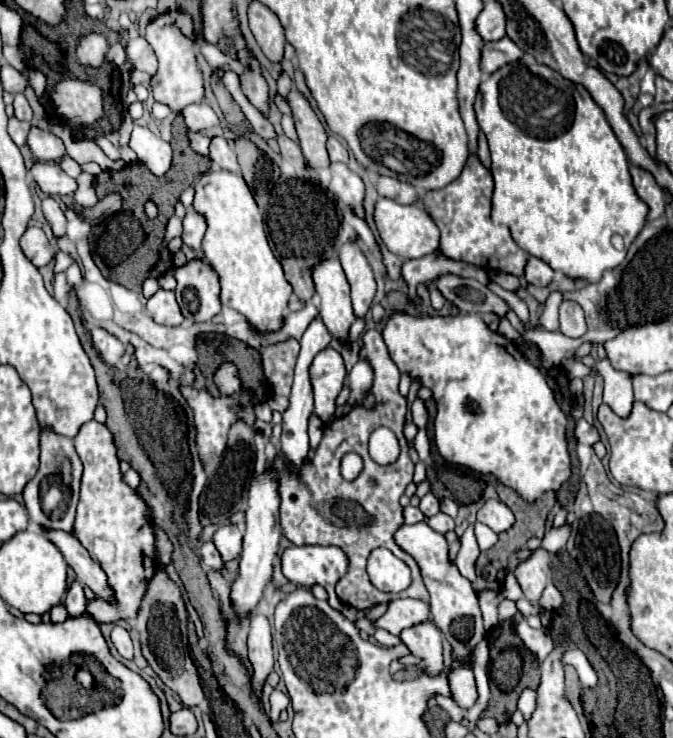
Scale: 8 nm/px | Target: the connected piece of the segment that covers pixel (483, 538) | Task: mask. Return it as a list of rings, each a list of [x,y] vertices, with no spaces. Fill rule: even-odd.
[[[476,526],[476,536],[478,536],[478,544],[480,544],[480,550],[488,550],[496,540],[498,540],[498,536],[492,532],[492,530],[488,530],[486,526]]]

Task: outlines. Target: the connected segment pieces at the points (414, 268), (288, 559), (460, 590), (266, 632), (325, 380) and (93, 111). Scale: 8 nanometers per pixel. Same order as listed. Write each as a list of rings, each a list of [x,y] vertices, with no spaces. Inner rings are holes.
[[[434,252],[422,258],[410,258],[402,264],[402,278],[408,284],[408,294],[415,296],[418,284],[432,284],[444,274],[454,274],[460,278],[476,278],[482,284],[488,284],[488,272],[484,268],[476,268],[472,264],[452,260],[442,252]]]
[[[290,546],[282,554],[282,574],[298,586],[324,586],[336,610],[342,608],[342,602],[334,594],[334,584],[344,576],[346,566],[348,558],[336,546]]]
[[[418,522],[418,524],[402,524],[396,532],[396,544],[406,550],[410,556],[414,556],[414,560],[420,564],[420,570],[422,570],[422,576],[424,576],[424,584],[430,592],[430,614],[432,614],[432,620],[434,624],[444,632],[446,640],[450,642],[453,648],[453,654],[456,657],[463,659],[467,658],[467,655],[474,649],[476,644],[481,641],[486,631],[483,626],[483,618],[478,603],[478,598],[472,590],[472,584],[460,576],[456,564],[452,564],[448,560],[448,546],[446,546],[446,538],[438,532],[434,532],[426,522]],[[462,616],[468,616],[468,618],[474,618],[474,633],[469,639],[467,644],[456,640],[452,634],[450,634],[450,624],[452,620],[456,618],[462,618]]]
[[[254,614],[250,620],[250,632],[248,632],[248,658],[254,666],[252,684],[256,688],[256,694],[260,696],[260,686],[272,672],[274,656],[272,656],[272,632],[268,618],[264,614]]]
[[[324,348],[318,352],[310,364],[310,382],[314,396],[318,398],[318,418],[326,424],[334,418],[336,396],[342,390],[346,368],[342,356],[334,348]]]
[[[66,78],[54,86],[48,102],[74,126],[90,126],[102,116],[102,90],[90,82]]]

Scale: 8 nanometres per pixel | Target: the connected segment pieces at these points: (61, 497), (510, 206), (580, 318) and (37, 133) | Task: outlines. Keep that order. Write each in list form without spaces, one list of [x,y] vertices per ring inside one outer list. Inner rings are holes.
[[[44,430],[40,438],[40,468],[38,474],[26,484],[22,496],[30,520],[44,530],[64,530],[72,534],[78,492],[80,492],[80,472],[82,464],[74,450],[74,442],[66,436],[56,436],[54,432]]]
[[[512,62],[482,80],[474,102],[474,112],[482,132],[488,138],[492,154],[492,220],[508,226],[514,242],[522,250],[544,260],[552,270],[560,270],[570,278],[598,282],[602,272],[616,268],[624,260],[624,254],[610,244],[612,234],[620,234],[626,244],[630,244],[646,224],[648,206],[636,196],[628,172],[626,152],[614,136],[604,110],[594,102],[590,92],[584,86],[580,86],[578,92],[570,80],[546,66],[534,64],[530,68],[526,62]],[[510,120],[540,122],[536,124],[536,134],[528,134]]]
[[[564,300],[560,304],[560,332],[570,336],[570,338],[578,338],[586,332],[584,310],[578,302]]]
[[[30,126],[28,148],[36,162],[56,162],[64,154],[64,144],[52,132]]]

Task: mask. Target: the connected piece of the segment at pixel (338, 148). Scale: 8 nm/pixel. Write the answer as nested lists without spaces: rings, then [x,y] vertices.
[[[328,138],[328,152],[332,162],[348,162],[348,150],[344,150],[338,138]]]

